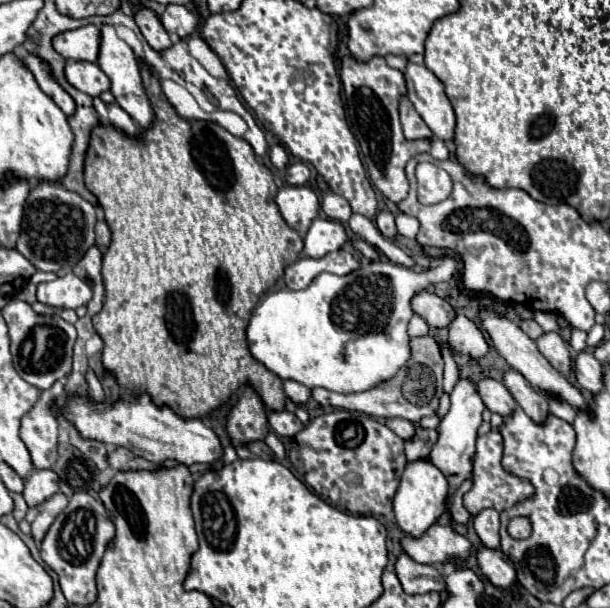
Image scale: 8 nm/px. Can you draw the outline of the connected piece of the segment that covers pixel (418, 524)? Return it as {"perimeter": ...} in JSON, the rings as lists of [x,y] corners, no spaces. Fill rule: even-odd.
{"perimeter":[[[428,459],[408,463],[404,469],[404,475],[402,475],[398,493],[394,497],[394,517],[396,517],[402,533],[406,533],[414,539],[422,537],[428,531],[428,527],[432,527],[446,511],[448,495],[450,495],[448,479],[444,477],[444,473],[438,467],[434,467]]]}

